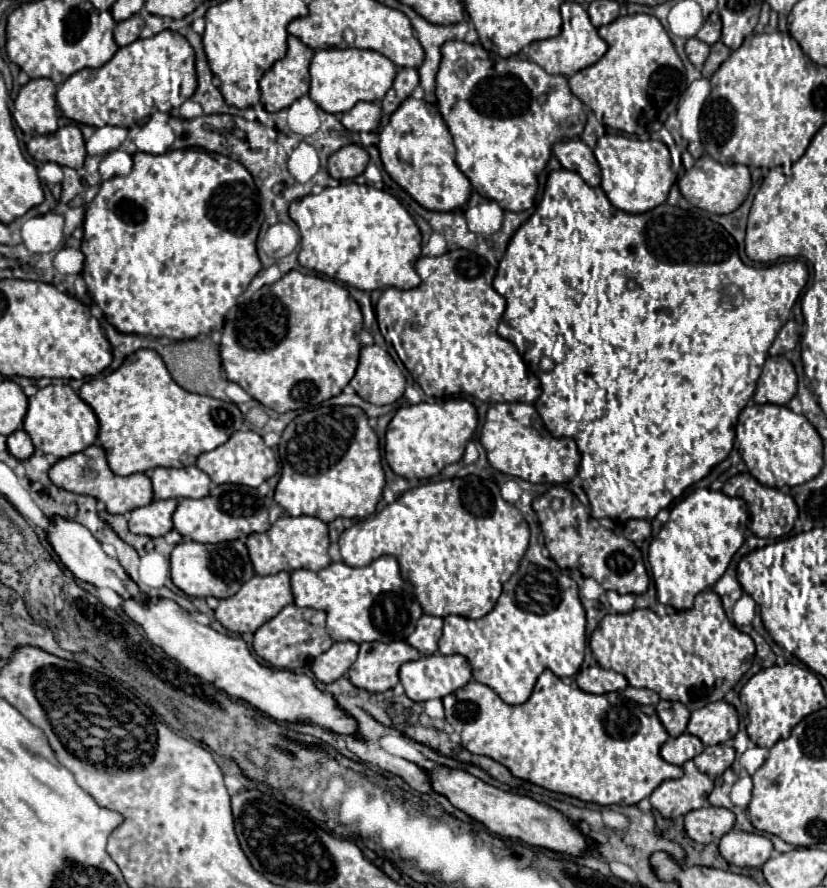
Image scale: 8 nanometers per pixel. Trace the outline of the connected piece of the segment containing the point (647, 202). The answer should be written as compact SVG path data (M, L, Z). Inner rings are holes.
M605 133L597 141L595 157L603 171L601 189L607 193L613 207L627 213L645 213L665 203L669 189L675 181L673 169L671 169L671 155L665 143L653 141L653 139L639 141L625 135Z

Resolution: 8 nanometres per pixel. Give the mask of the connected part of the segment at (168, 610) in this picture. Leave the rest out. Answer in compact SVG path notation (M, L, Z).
M129 597L123 599L121 607L137 625L143 627L153 645L161 647L169 657L173 657L197 677L213 683L217 689L227 691L231 697L239 697L255 705L259 711L271 715L277 721L301 721L305 717L311 717L313 723L327 727L333 733L355 733L355 719L345 715L335 705L333 697L319 691L307 675L297 675L285 669L269 669L257 663L241 637L221 635L209 625L197 623L175 601L165 597L147 597L145 601L139 601L135 597Z

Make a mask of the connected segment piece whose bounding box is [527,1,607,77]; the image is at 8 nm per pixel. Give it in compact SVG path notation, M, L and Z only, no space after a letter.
M565 1L561 5L561 17L563 17L563 29L561 29L561 33L557 37L551 37L551 39L533 41L527 47L527 57L533 63L541 65L549 75L565 75L565 77L571 77L577 71L581 71L581 69L597 63L605 55L607 43L599 37L597 29L589 21L587 11L579 3Z

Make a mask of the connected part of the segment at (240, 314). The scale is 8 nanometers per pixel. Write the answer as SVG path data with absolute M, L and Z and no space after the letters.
M293 269L277 283L255 291L251 299L239 307L231 321L227 321L221 337L221 359L227 379L239 383L261 405L277 413L307 409L325 399L331 399L333 395L339 395L351 381L359 361L361 329L361 309L357 301L351 299L347 289L325 276L306 275Z

